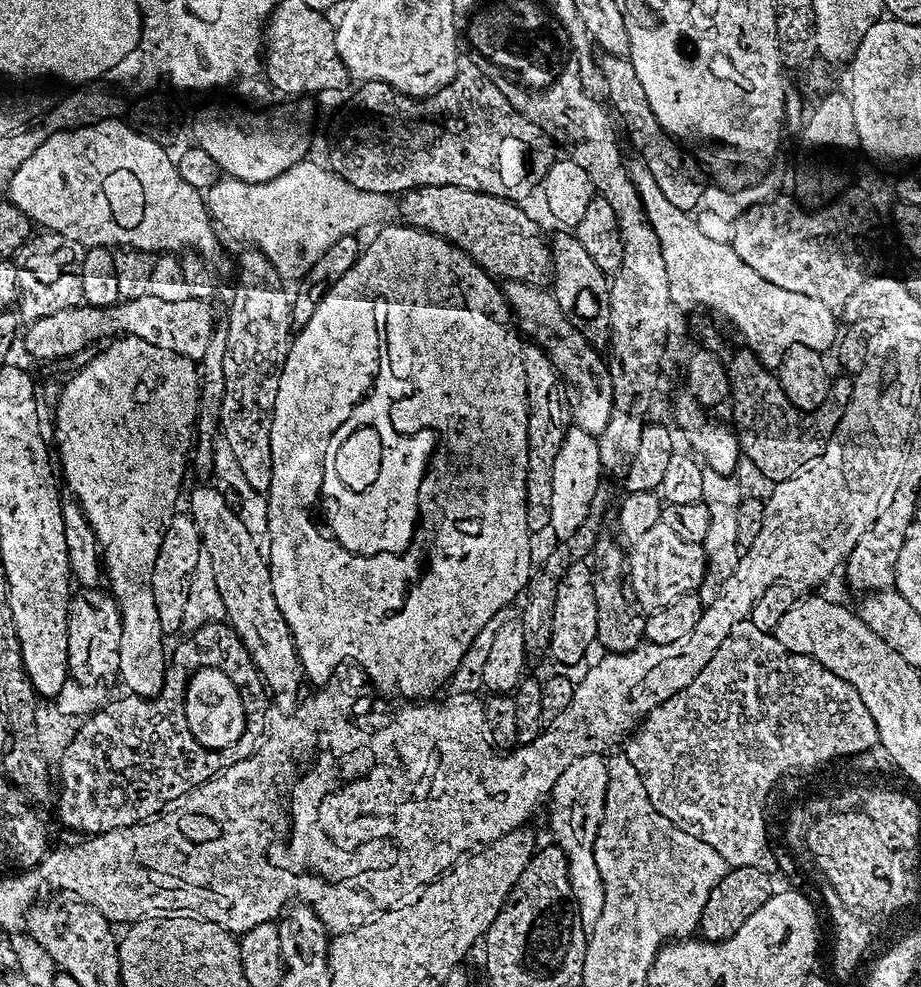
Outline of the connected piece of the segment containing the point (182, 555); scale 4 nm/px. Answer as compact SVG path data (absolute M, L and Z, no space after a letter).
M177 514L173 516L170 526L162 538L162 546L158 546L158 558L154 558L154 570L151 578L154 606L158 610L158 622L166 634L172 634L179 628L185 627L186 602L190 598L190 586L201 555L200 531L192 521L191 515Z

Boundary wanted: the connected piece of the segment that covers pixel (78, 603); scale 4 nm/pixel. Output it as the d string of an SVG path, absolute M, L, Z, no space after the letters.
M84 590L81 596L73 595L68 605L68 674L84 688L116 680L120 674L120 647L122 646L122 618L115 598L107 591Z

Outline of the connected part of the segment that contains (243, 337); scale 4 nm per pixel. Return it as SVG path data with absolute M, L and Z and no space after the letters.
M249 247L240 256L240 269L236 272L236 289L232 292L232 305L228 308L228 321L226 327L228 333L226 334L226 358L222 362L222 370L224 371L224 381L226 382L226 390L222 398L222 410L220 411L220 422L218 425L219 435L226 441L227 445L231 447L231 452L235 453L236 461L243 471L244 477L250 482L250 486L254 490L267 494L270 490L270 474L272 473L272 455L270 454L270 426L272 425L272 411L274 410L274 398L278 398L278 382L280 375L284 369L284 363L288 357L288 346L290 337L293 335L294 329L292 327L292 314L290 311L290 292L286 289L285 281L281 280L278 272L276 272L271 262L260 252L259 248Z

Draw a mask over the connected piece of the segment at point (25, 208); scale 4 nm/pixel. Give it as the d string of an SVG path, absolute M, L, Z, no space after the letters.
M105 118L48 135L46 142L8 179L8 203L22 210L33 225L62 234L83 244L85 249L127 246L153 254L180 254L191 250L214 262L220 256L220 240L202 192L182 178L177 161L168 157L159 139L143 135L131 123L124 121L123 124L116 119Z

